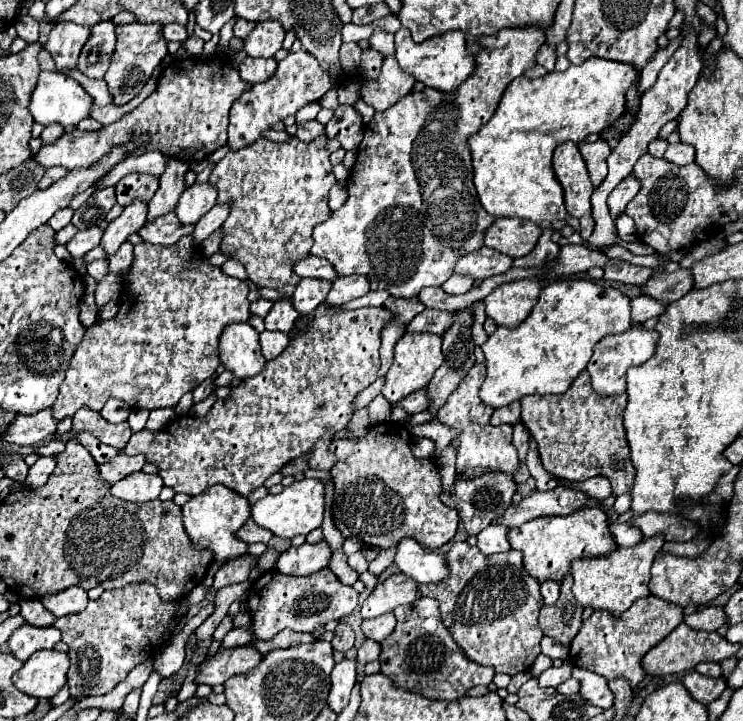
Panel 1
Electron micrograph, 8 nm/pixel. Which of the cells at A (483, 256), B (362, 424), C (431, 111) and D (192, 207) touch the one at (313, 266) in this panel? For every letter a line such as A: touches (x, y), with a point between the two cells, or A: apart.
A: apart
B: apart
C: touches (328, 261)
D: apart

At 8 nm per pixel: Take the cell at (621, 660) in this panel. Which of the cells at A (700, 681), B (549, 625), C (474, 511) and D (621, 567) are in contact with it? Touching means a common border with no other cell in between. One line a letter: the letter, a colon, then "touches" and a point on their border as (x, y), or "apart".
A: apart
B: touches (576, 634)
C: apart
D: touches (623, 611)

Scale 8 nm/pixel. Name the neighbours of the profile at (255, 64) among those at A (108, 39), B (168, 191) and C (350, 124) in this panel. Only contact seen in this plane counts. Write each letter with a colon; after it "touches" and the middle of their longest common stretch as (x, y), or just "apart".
A: apart
B: apart
C: apart

